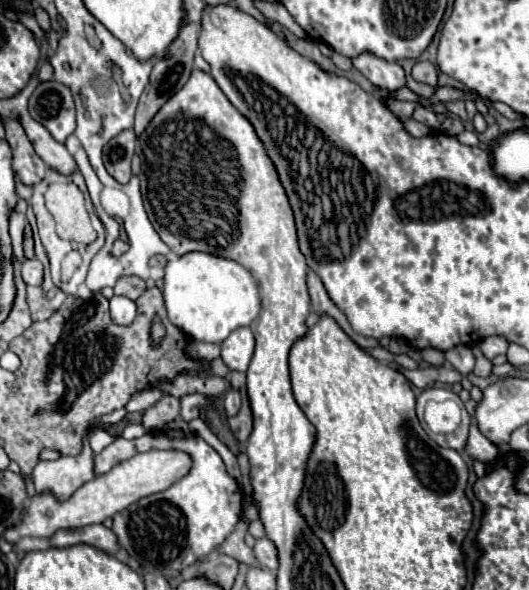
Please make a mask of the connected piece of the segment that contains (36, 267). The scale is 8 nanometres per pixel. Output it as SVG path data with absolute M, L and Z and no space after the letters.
M37 258L27 260L23 264L21 274L23 274L25 284L29 284L29 286L41 286L43 284L43 264Z

